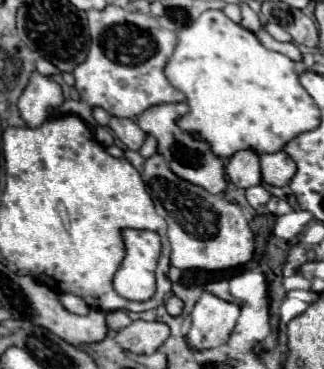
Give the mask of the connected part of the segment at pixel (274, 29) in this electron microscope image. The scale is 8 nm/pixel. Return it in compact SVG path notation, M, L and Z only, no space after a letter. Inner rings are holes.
M268 22L268 24L264 26L264 30L266 30L272 38L276 38L276 40L280 40L280 42L290 42L290 40L292 40L290 34L288 34L282 26L278 26L278 24L270 24L270 22Z

